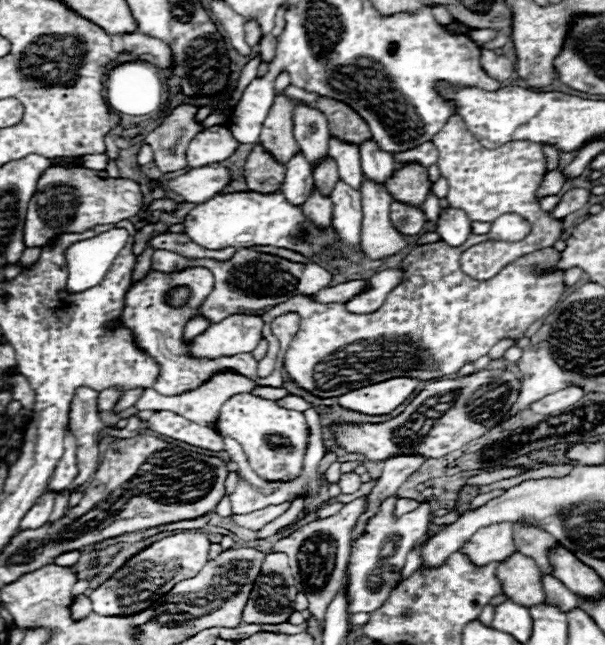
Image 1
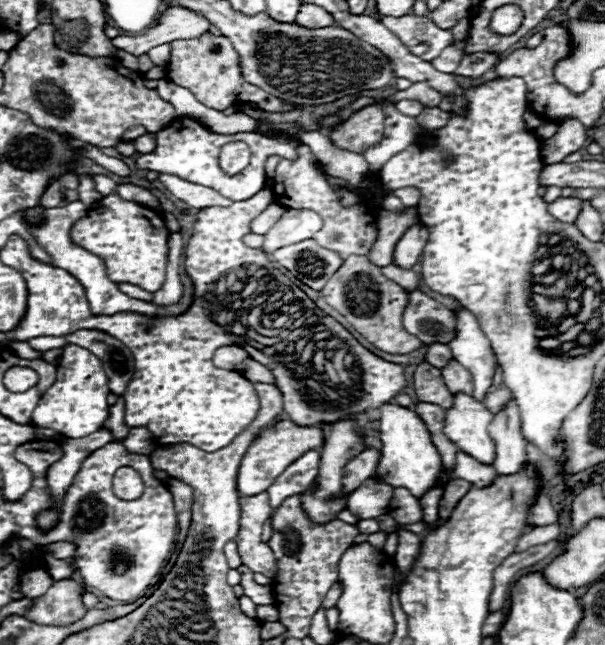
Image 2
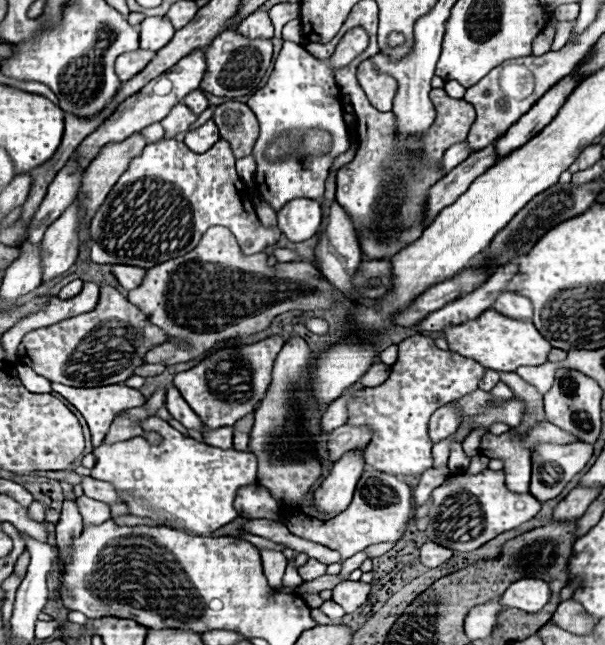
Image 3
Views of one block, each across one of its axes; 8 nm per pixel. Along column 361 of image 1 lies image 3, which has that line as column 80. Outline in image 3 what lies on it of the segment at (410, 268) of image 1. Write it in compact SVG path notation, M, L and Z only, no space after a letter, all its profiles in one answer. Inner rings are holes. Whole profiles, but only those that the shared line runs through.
M100 284L100 304L96 310L66 318L48 328L28 332L18 346L18 358L24 366L30 366L50 382L60 382L76 388L122 384L132 376L134 368L144 364L142 358L150 348L167 340L162 329L150 321L145 327L144 324L146 316L136 306L130 306L130 302L116 288Z

